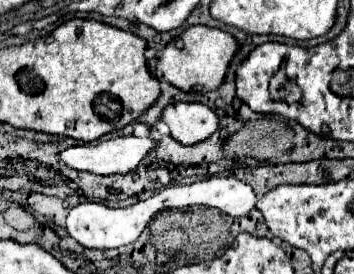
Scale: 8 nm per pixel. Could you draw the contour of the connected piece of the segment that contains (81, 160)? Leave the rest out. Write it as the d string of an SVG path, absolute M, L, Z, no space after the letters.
M118 136L86 146L70 146L60 150L58 158L72 170L92 174L126 174L142 162L152 146L154 142L150 138Z

